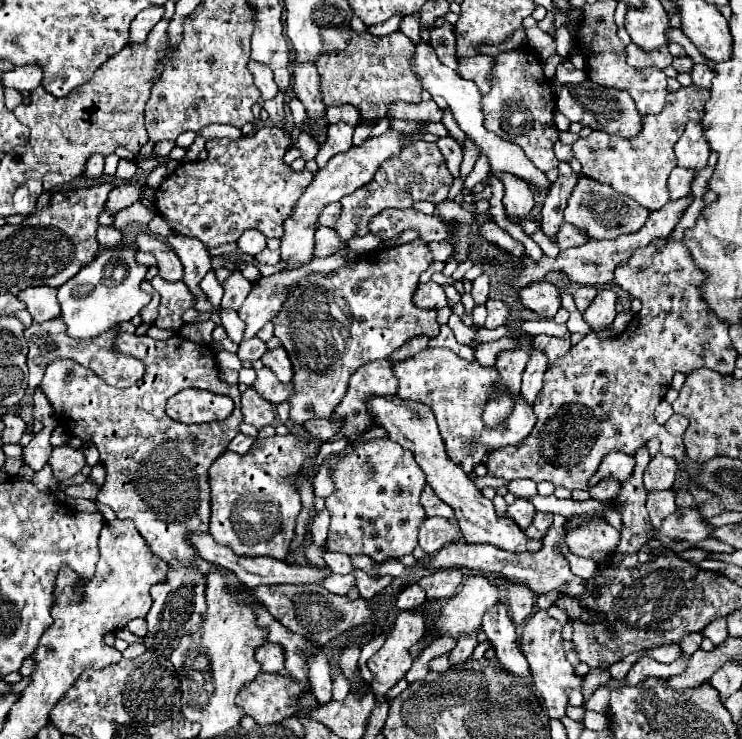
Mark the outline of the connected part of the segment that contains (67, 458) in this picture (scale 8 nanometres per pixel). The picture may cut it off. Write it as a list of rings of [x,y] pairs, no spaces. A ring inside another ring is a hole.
[[[61,445],[55,447],[49,459],[53,477],[63,483],[67,479],[71,479],[75,473],[79,473],[85,465],[85,455],[79,449],[73,449],[71,445]]]

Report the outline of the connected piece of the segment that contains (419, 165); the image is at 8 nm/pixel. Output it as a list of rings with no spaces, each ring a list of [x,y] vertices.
[[[427,141],[413,143],[413,145],[405,147],[399,155],[381,163],[379,171],[375,173],[375,179],[371,183],[367,183],[367,187],[361,187],[359,191],[355,191],[355,195],[347,195],[347,199],[341,199],[343,209],[341,209],[341,217],[335,225],[335,231],[337,231],[339,239],[347,245],[353,237],[363,237],[369,233],[367,223],[379,211],[383,211],[387,207],[405,209],[405,207],[411,207],[419,199],[439,203],[443,199],[447,199],[451,183],[453,183],[453,177],[447,169],[445,157],[441,155],[439,147],[435,143],[427,143]]]

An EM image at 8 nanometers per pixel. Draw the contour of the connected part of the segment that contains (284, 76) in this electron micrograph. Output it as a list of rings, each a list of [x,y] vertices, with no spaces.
[[[276,69],[273,71],[273,74],[277,87],[283,91],[287,91],[289,85],[291,85],[291,73],[289,69]]]

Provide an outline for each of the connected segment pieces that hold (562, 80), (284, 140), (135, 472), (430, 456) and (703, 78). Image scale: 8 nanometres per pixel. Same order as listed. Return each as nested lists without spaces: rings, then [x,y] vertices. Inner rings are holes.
[[[562,64],[556,68],[555,77],[553,79],[554,85],[557,87],[564,84],[580,84],[588,79],[585,70],[565,70]]]
[[[261,127],[253,135],[241,139],[211,139],[207,141],[209,157],[205,161],[185,161],[181,163],[165,181],[159,185],[155,193],[155,207],[157,211],[169,221],[175,233],[199,239],[207,249],[235,243],[243,231],[259,229],[267,237],[281,237],[283,235],[283,221],[295,207],[303,189],[311,183],[313,173],[303,169],[295,173],[289,165],[285,165],[283,155],[291,145],[289,135],[279,127]]]
[[[153,277],[151,285],[161,295],[161,315],[157,323],[163,325],[163,321],[169,321],[167,329],[175,333],[167,341],[155,341],[147,335],[129,335],[127,332],[120,333],[115,339],[117,353],[137,357],[145,363],[147,371],[135,387],[109,387],[101,377],[93,375],[91,369],[75,363],[73,359],[57,359],[47,365],[41,389],[47,395],[61,425],[65,425],[83,441],[91,441],[99,449],[101,463],[107,469],[107,479],[97,495],[97,501],[109,505],[119,519],[133,519],[149,549],[157,557],[167,561],[169,567],[187,567],[195,563],[195,569],[199,569],[203,577],[211,575],[211,571],[219,571],[227,579],[227,585],[233,591],[235,599],[243,601],[245,607],[251,607],[255,611],[259,627],[267,631],[267,641],[279,643],[283,647],[285,669],[289,671],[289,675],[307,685],[307,691],[303,691],[303,699],[299,699],[297,711],[297,715],[307,715],[307,711],[313,711],[313,707],[317,707],[317,699],[311,695],[311,685],[307,683],[307,655],[311,655],[311,641],[303,639],[303,635],[287,631],[287,627],[283,627],[277,619],[271,619],[267,607],[263,607],[263,603],[259,601],[253,601],[243,583],[239,583],[239,579],[235,579],[231,571],[199,559],[195,545],[187,541],[187,535],[209,533],[209,467],[211,463],[215,463],[217,455],[223,455],[227,451],[229,441],[239,433],[239,423],[243,421],[241,393],[237,385],[221,381],[217,363],[214,363],[216,354],[209,346],[183,339],[177,333],[183,327],[183,313],[195,305],[195,295],[189,295],[189,287],[183,285],[183,281],[167,283],[161,277]],[[67,371],[73,371],[73,379],[69,385],[63,385],[63,375]],[[183,387],[203,387],[213,393],[225,393],[233,397],[235,409],[227,419],[213,423],[185,425],[173,421],[165,413],[165,403],[167,397],[181,391]]]
[[[389,395],[367,399],[367,409],[371,411],[373,423],[377,427],[383,427],[391,441],[415,453],[415,461],[425,471],[427,483],[433,487],[437,497],[455,511],[459,529],[467,543],[489,543],[513,553],[537,553],[543,547],[543,539],[527,539],[525,531],[519,529],[513,519],[507,519],[507,515],[497,517],[493,501],[485,499],[481,495],[481,489],[475,487],[475,483],[461,471],[461,467],[447,459],[447,451],[443,447],[443,439],[435,423],[435,415],[427,405],[403,401],[397,395]]]
[[[695,65],[693,71],[691,71],[691,77],[693,77],[693,83],[697,87],[705,87],[709,89],[711,87],[711,81],[715,77],[715,71],[711,71],[707,65]]]

